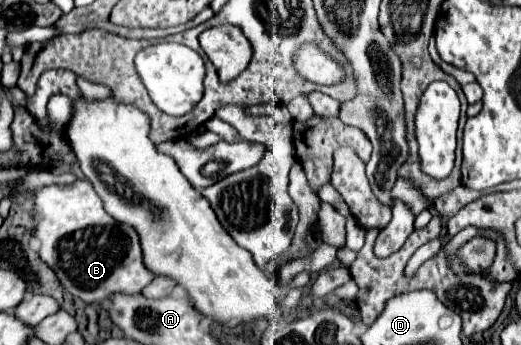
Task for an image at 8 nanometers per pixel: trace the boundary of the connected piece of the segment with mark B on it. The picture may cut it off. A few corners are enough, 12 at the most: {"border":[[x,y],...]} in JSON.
{"border":[[87,179],[35,191],[41,259],[85,303],[155,275]]}

